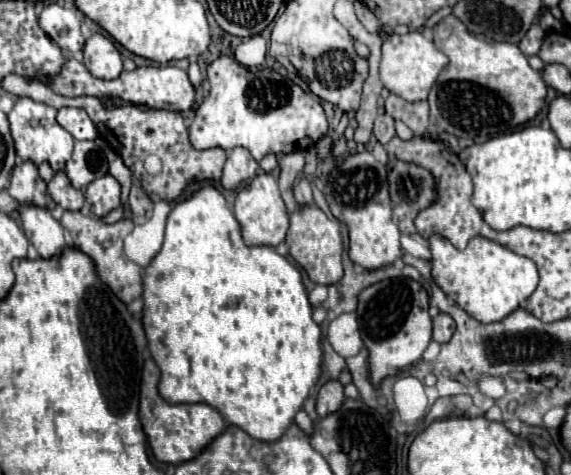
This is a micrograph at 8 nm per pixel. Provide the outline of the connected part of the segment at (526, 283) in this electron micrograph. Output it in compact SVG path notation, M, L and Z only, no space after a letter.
M441 235L429 237L429 245L433 281L443 289L445 295L453 297L461 309L481 323L505 319L527 301L539 283L539 273L533 261L485 237L473 237L463 251L455 249Z

